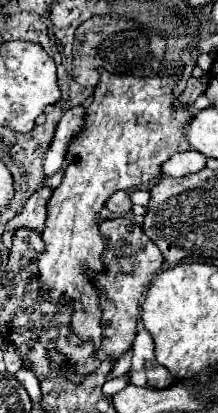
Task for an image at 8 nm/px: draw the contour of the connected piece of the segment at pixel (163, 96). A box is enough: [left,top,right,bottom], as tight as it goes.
[38,68,192,348]

